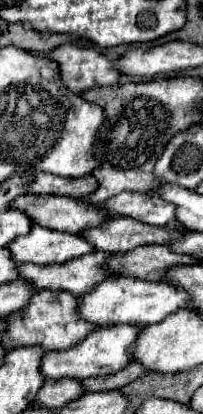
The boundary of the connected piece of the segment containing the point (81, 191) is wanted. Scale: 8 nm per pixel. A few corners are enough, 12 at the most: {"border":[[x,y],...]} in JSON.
{"border":[[34,174],[30,194],[86,198],[98,180]]}

